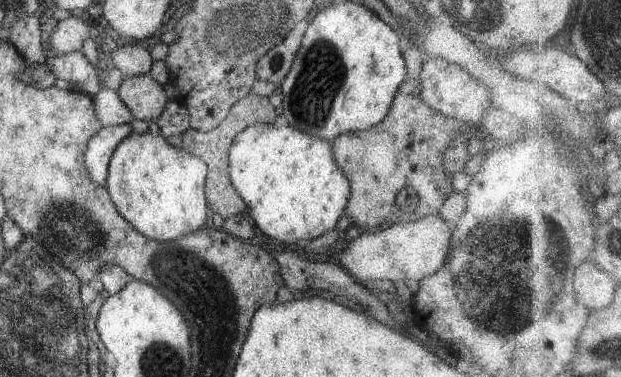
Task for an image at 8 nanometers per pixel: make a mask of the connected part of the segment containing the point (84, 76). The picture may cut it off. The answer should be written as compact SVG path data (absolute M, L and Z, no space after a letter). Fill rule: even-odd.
M80 49L66 54L48 53L44 63L57 79L79 83L80 91L94 96L99 90L96 69L87 61Z

